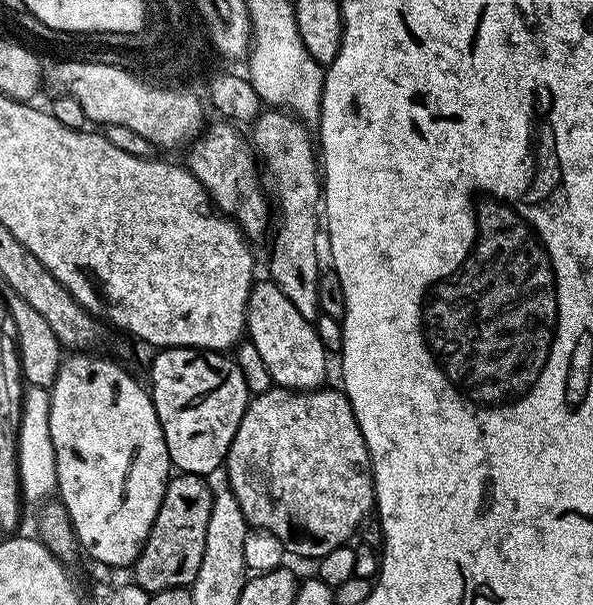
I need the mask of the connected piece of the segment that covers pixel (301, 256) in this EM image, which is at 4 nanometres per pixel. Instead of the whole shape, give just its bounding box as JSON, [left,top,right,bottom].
[250,109,322,324]

